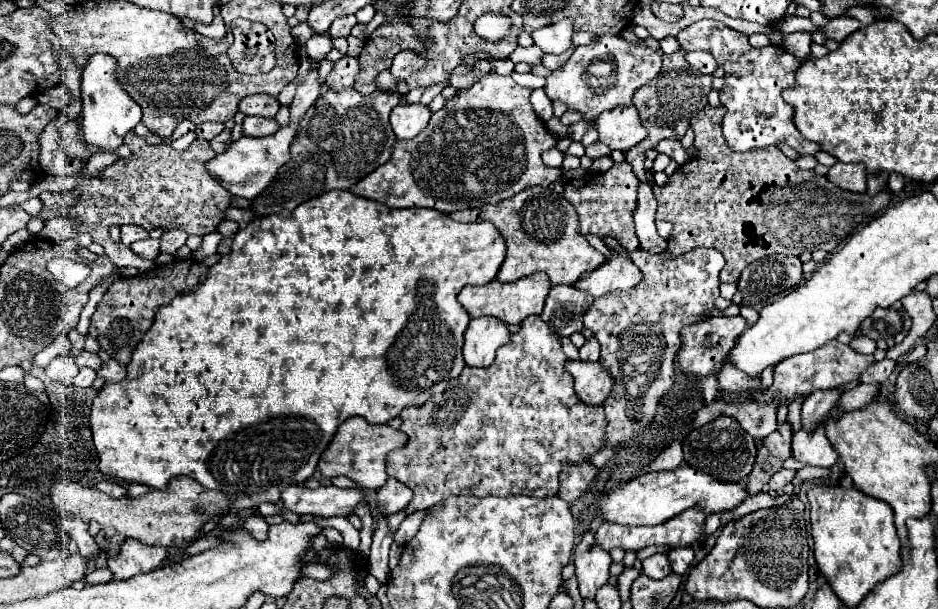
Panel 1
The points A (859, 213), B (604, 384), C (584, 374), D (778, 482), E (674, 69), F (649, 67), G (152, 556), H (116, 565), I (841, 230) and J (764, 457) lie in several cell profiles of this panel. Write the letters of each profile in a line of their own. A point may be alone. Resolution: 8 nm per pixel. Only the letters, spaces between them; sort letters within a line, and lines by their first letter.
A I
B C
D
E
F
G H
J

